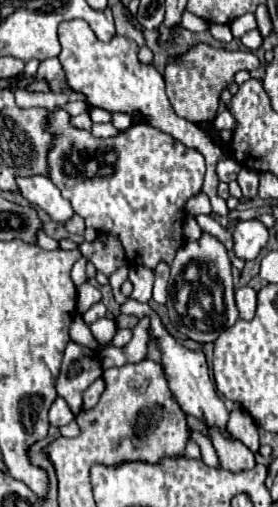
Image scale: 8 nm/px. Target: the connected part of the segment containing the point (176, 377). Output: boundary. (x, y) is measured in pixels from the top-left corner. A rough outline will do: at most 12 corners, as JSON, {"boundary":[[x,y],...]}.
{"boundary":[[129,299],[121,313],[151,319],[169,389],[187,415],[227,431],[201,351],[167,335],[147,303]]}

